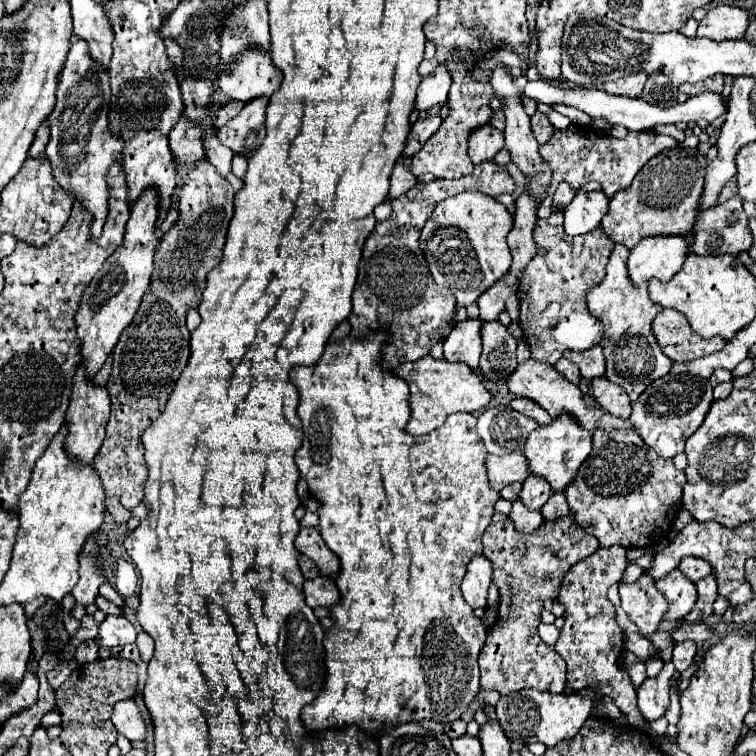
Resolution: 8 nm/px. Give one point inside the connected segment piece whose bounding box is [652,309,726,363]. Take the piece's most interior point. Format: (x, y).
(672, 331)

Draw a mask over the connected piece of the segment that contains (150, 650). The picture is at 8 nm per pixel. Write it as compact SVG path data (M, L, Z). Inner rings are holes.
M140 631L140 633L138 633L138 639L136 639L136 645L138 645L138 649L140 649L140 659L148 663L150 657L154 655L154 641L152 641L152 637L150 637L148 633Z

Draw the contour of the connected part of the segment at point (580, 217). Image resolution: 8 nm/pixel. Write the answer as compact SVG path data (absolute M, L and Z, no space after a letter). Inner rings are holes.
M578 191L572 203L564 209L566 235L584 235L600 227L608 211L610 199L602 191Z

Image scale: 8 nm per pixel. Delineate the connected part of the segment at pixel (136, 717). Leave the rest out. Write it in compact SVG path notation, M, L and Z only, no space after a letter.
M120 701L114 711L112 711L112 723L116 725L118 733L124 735L130 741L138 741L146 737L146 725L140 715L140 709L136 703L130 701Z

